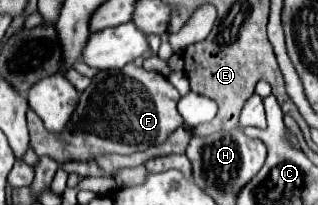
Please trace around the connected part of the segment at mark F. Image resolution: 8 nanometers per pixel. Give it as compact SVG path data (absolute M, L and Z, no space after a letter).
M133 63L123 69L99 71L91 85L81 93L81 103L71 117L71 125L65 129L63 139L57 139L45 131L43 121L33 109L27 111L27 127L31 135L31 149L43 157L55 159L59 165L67 161L91 161L105 153L131 155L145 151L151 145L163 143L175 129L183 125L183 117L177 111L179 91L167 77L155 71L145 71Z

